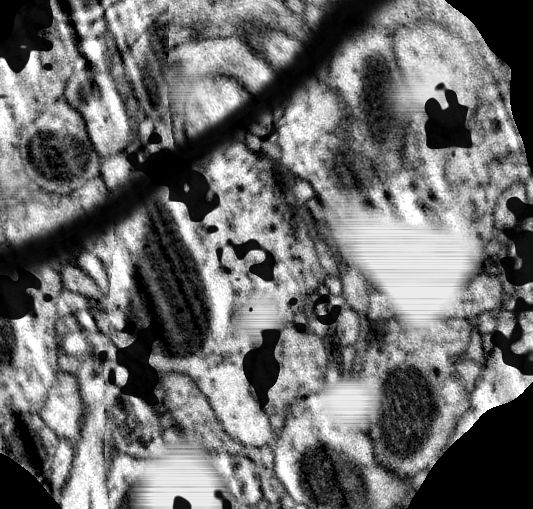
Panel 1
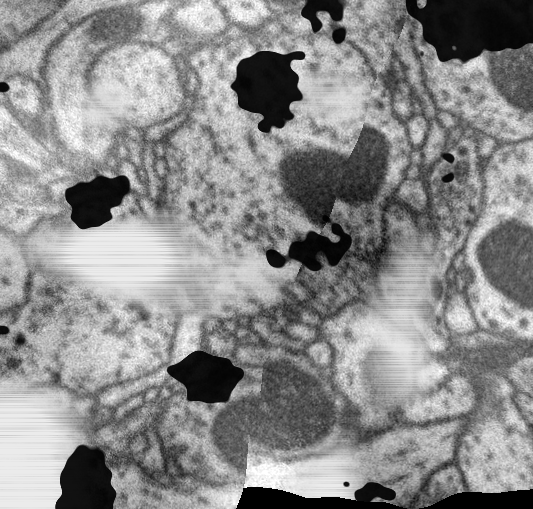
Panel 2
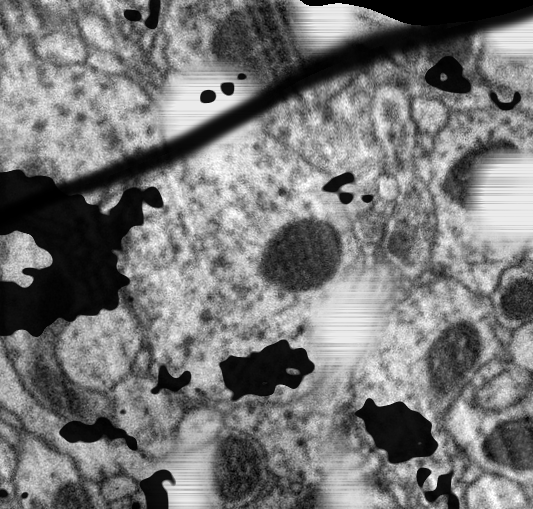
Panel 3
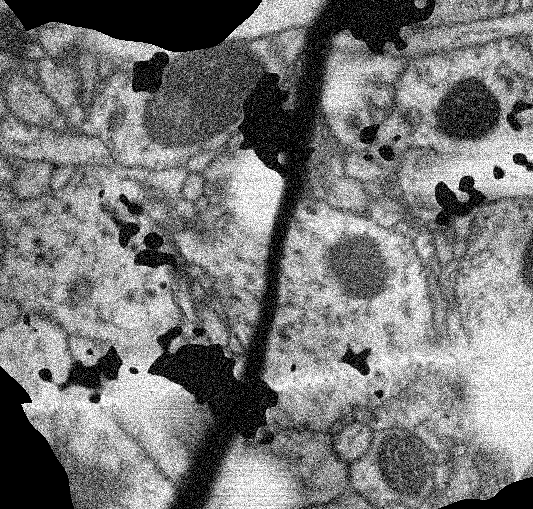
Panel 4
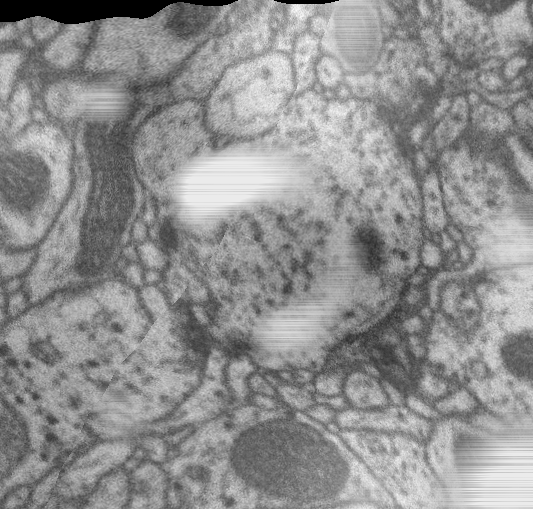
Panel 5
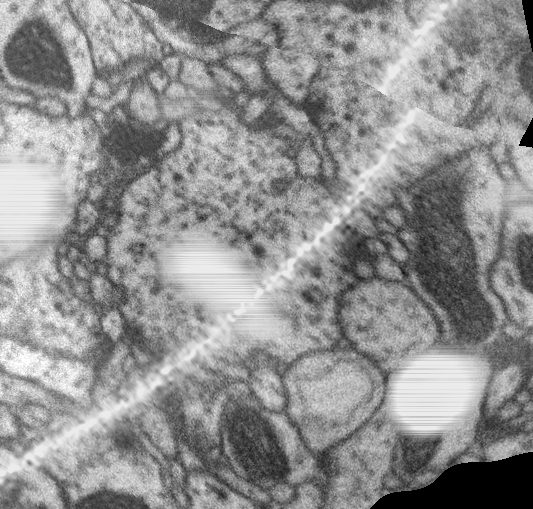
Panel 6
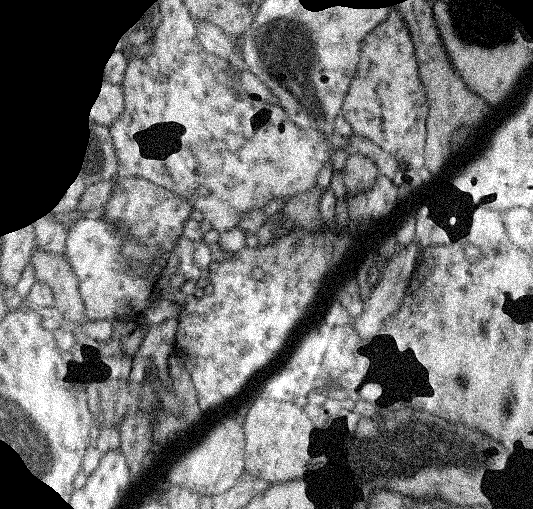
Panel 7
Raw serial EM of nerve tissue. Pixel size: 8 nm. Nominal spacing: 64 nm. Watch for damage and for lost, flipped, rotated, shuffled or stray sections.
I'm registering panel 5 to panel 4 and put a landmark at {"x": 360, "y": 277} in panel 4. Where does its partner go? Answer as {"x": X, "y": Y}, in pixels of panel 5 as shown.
{"x": 361, "y": 237}

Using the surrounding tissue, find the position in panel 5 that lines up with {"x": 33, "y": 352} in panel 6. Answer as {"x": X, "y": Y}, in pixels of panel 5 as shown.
{"x": 510, "y": 181}

